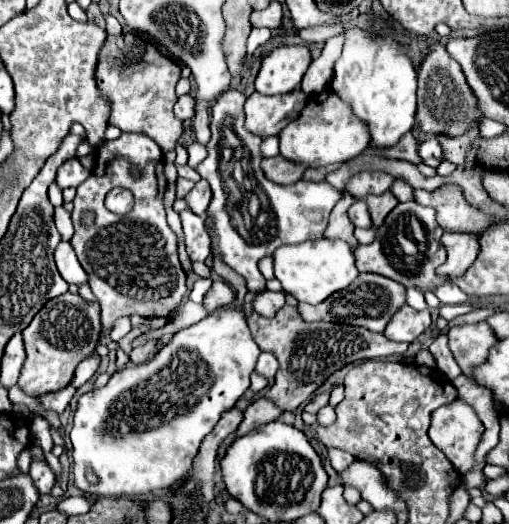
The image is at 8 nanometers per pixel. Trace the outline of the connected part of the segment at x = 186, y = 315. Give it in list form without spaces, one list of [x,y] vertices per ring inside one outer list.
[[[184,301],[184,303],[182,303],[182,307],[178,309],[176,317],[174,317],[174,319],[170,321],[168,325],[164,325],[162,328],[150,331],[137,337],[132,342],[132,347],[138,347],[143,345],[146,341],[152,339],[159,340],[165,335],[174,335],[176,331],[180,331],[184,329],[184,327],[190,327],[190,325],[198,323],[202,317],[206,319],[208,315],[212,315],[212,313],[208,313],[208,311],[206,311],[202,305],[196,305],[196,303],[192,303],[192,301]]]

